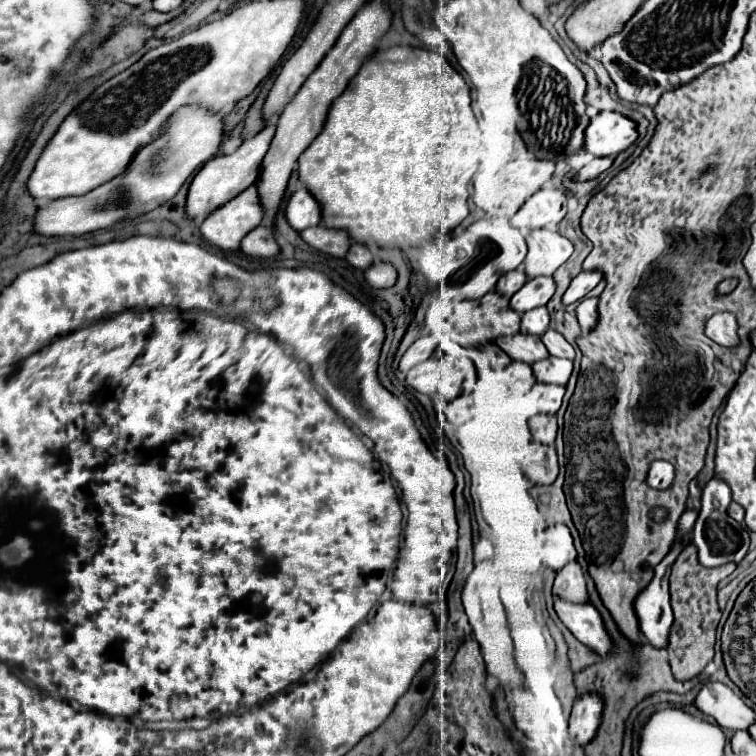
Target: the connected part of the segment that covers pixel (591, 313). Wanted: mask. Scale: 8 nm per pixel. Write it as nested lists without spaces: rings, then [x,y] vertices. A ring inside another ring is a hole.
[[[585,297],[577,307],[577,323],[581,327],[581,335],[587,335],[597,327],[599,321],[599,297]]]

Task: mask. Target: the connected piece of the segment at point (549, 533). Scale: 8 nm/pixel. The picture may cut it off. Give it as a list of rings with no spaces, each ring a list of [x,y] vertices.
[[[563,523],[551,525],[545,529],[545,543],[543,543],[543,565],[559,569],[567,561],[577,557],[577,551],[573,547],[573,537],[569,533],[569,527]]]

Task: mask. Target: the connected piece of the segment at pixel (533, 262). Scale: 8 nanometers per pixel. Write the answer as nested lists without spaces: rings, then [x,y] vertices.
[[[535,229],[527,235],[527,257],[523,261],[527,277],[553,275],[571,255],[573,243],[557,231]]]

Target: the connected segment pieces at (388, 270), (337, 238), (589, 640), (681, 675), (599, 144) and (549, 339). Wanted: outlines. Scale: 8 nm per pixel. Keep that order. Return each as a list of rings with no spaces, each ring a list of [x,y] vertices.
[[[377,261],[375,265],[371,265],[365,271],[365,279],[371,287],[375,289],[385,289],[385,287],[393,287],[397,283],[397,269],[391,263],[383,263]]]
[[[323,223],[301,231],[301,237],[311,247],[315,247],[315,249],[319,249],[323,253],[329,253],[333,257],[345,257],[349,253],[351,243],[353,243],[347,231],[343,231],[343,229],[327,229]]]
[[[553,595],[553,607],[563,621],[563,625],[587,647],[599,655],[607,655],[611,649],[611,639],[605,633],[601,615],[591,603],[571,603],[563,597]]]
[[[685,545],[679,553],[677,561],[673,563],[671,577],[669,577],[669,593],[671,593],[671,607],[675,613],[675,621],[669,635],[669,663],[677,681],[689,681],[697,677],[709,661],[713,661],[713,647],[715,647],[715,629],[721,619],[721,611],[717,607],[717,585],[723,577],[733,573],[735,565],[723,565],[719,569],[707,569],[697,561],[695,545]]]
[[[601,111],[585,131],[585,149],[595,157],[615,157],[637,139],[637,123],[627,115]]]
[[[547,329],[541,335],[541,341],[545,343],[545,347],[549,349],[549,353],[553,357],[565,357],[565,359],[575,359],[575,349],[567,343],[567,339],[555,331],[555,329]]]

